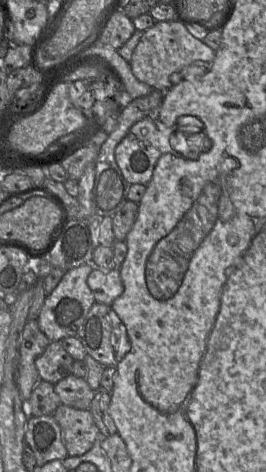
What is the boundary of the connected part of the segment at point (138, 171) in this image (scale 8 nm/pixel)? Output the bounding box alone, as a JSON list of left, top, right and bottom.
[115,116,209,185]

